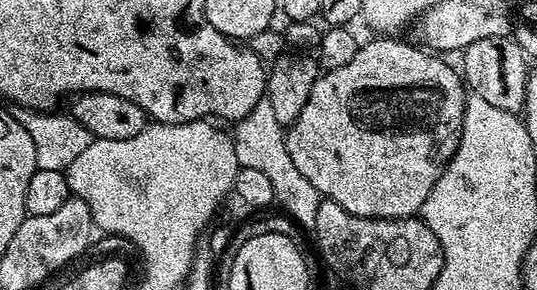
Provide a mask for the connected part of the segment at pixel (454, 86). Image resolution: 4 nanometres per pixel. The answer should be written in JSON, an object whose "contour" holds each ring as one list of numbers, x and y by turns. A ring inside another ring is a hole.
{"contour":[[373,37,370,43,362,42,357,48,355,57,347,61,347,65,328,68,318,74,315,86,311,89,311,97,307,97,307,105,303,105,303,113,285,133,285,151,291,153,291,161,299,168,299,173,315,185,322,197,335,201,347,209,347,213,355,213,355,217,371,217,372,219,408,219,416,216,421,206,427,201,431,189,435,189,435,181,443,173,443,169,453,160,455,149,461,140,461,126,467,98,467,87,463,75,456,66,444,63,440,54,434,53,424,46,412,47,409,43,397,39,401,37]]}

